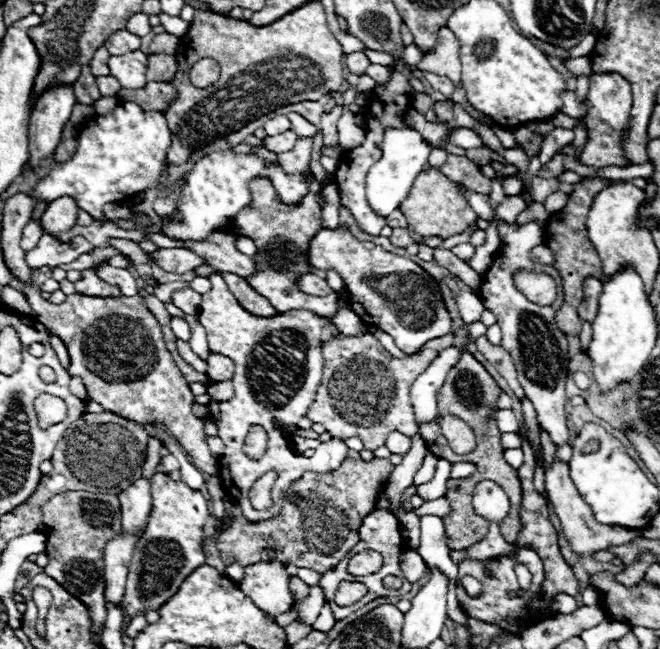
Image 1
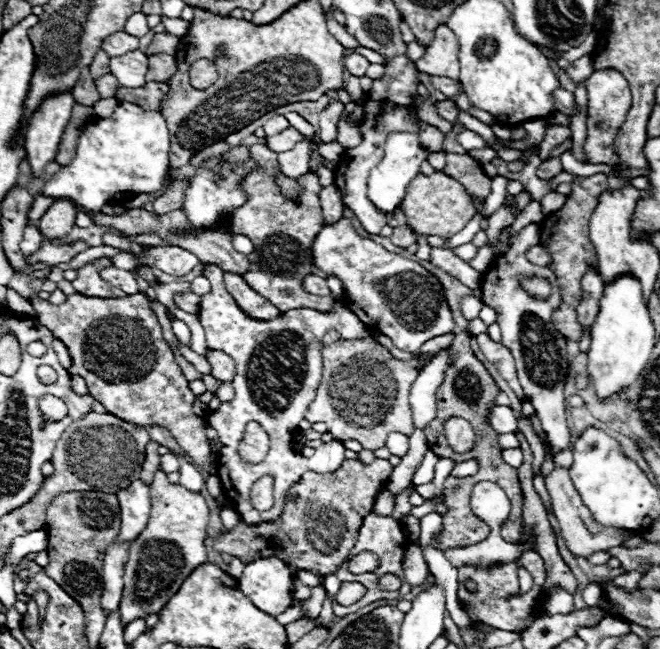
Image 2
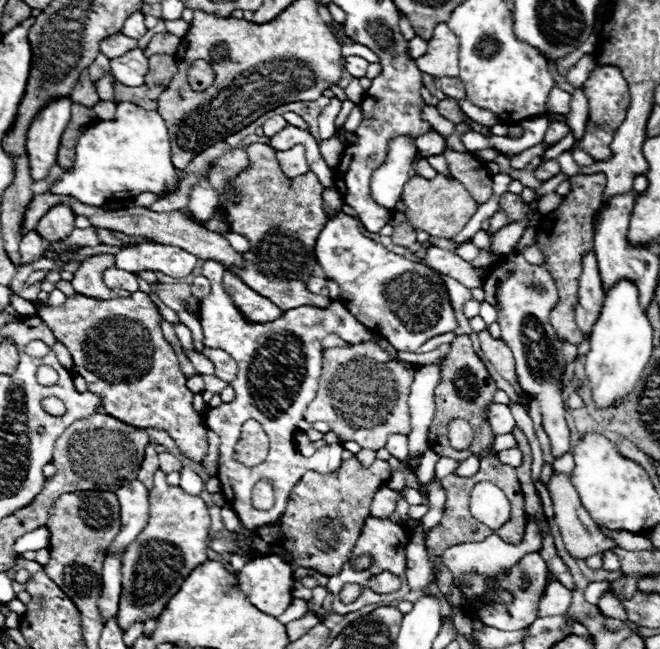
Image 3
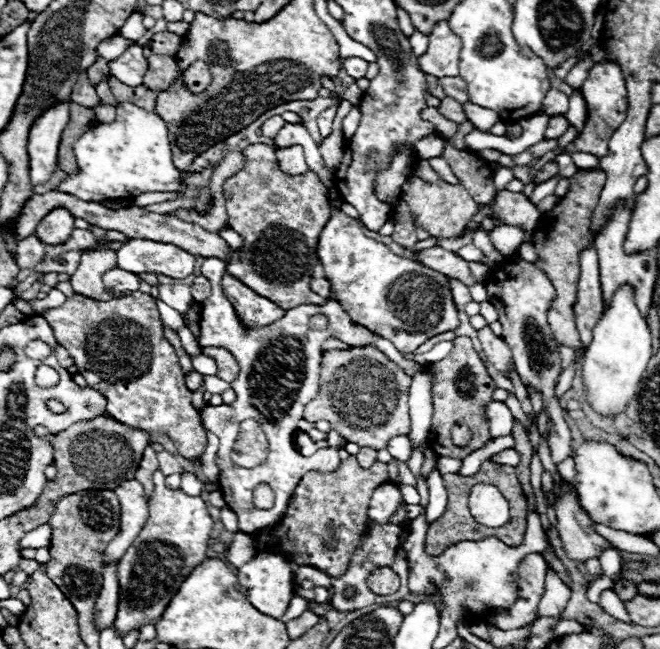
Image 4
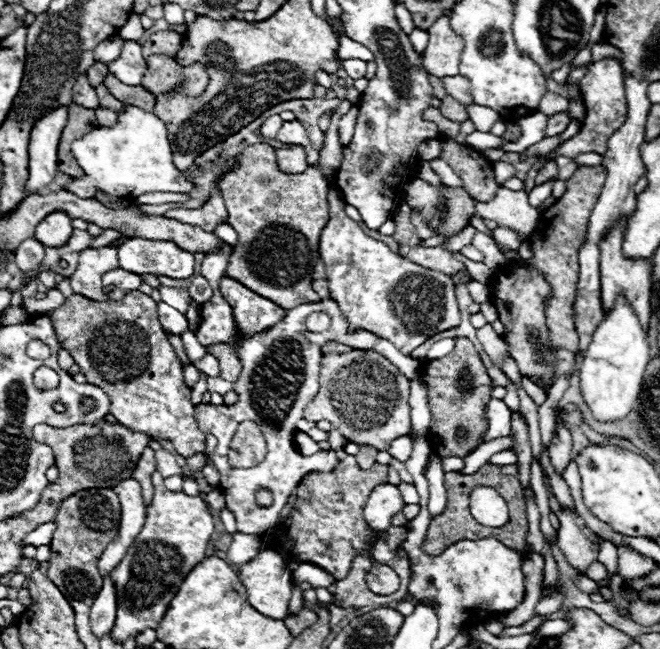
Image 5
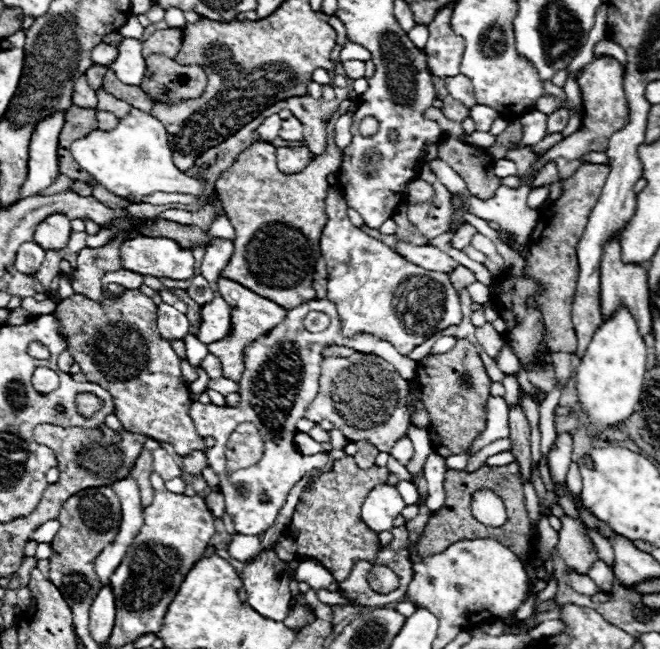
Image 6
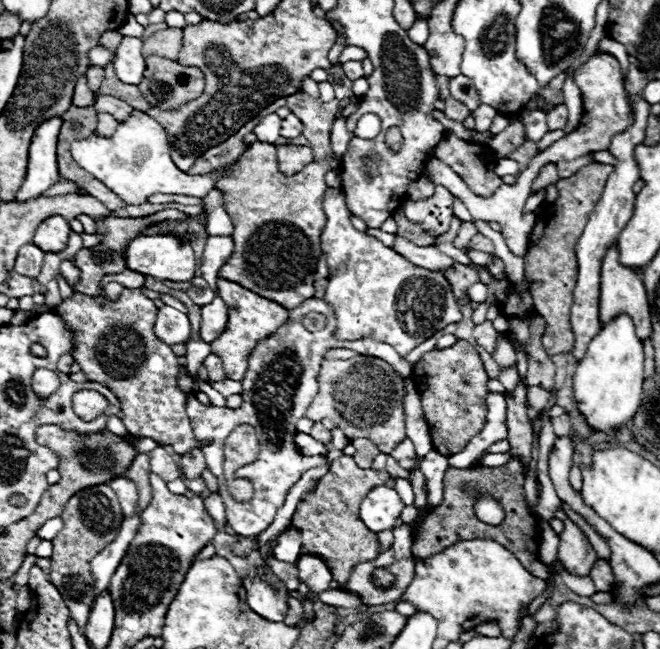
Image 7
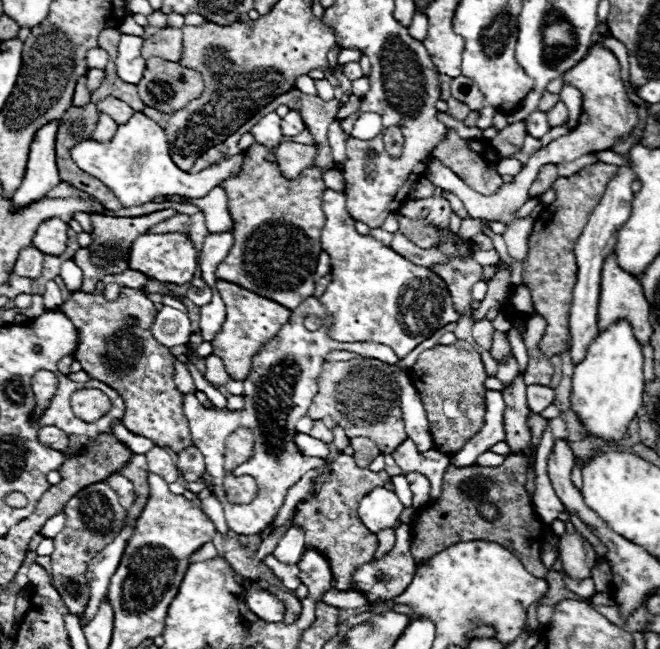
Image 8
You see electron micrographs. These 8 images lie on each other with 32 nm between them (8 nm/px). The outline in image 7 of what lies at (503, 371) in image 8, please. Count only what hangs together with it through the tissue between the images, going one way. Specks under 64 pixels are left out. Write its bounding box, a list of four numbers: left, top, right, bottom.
[500,370,518,394]

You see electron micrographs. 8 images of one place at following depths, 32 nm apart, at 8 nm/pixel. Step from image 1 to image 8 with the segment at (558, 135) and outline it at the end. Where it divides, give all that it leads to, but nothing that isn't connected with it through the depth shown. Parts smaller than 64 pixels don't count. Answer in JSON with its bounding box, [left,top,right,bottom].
[546,102,568,128]

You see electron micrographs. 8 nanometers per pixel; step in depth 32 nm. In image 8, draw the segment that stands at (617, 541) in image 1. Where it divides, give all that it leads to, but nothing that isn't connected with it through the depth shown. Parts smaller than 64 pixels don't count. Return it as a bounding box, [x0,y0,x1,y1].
[560,522,596,578]

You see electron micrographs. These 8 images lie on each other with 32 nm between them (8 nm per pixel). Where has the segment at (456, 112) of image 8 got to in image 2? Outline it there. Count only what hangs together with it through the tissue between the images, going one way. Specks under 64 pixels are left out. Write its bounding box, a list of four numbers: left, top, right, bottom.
[436,100,456,122]

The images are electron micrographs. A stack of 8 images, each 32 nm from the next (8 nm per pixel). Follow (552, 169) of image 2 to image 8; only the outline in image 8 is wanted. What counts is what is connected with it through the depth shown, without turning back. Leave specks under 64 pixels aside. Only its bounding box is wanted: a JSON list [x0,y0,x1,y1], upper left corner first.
[530,164,558,196]

